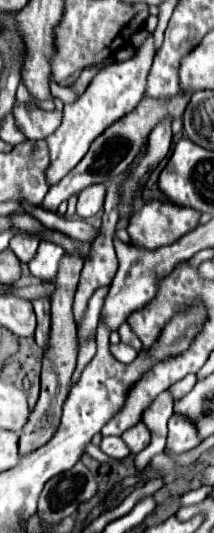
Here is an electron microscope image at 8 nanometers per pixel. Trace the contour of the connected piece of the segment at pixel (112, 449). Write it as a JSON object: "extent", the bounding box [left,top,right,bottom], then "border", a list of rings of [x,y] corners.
{"extent":[100,436,130,458],"border":[[[110,436],[110,438],[102,438],[102,444],[100,444],[100,450],[112,458],[126,458],[130,454],[128,446],[124,444],[122,438],[116,438],[116,436]]]}

